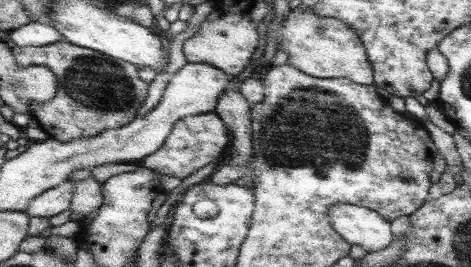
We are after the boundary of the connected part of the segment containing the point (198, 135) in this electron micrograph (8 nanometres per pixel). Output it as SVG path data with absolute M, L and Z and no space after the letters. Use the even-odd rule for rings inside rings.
M214 112L195 115L178 120L164 145L160 146L156 152L145 156L140 160L142 167L155 170L157 173L166 176L174 176L174 178L188 178L190 174L194 174L206 164L217 160L220 153L228 146L230 138L228 129L224 121Z

